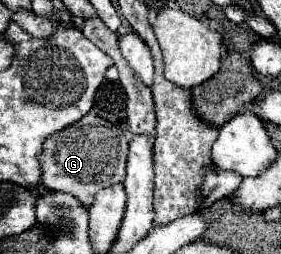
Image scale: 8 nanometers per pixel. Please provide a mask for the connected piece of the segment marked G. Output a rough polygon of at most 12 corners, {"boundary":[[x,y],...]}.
{"boundary":[[93,113],[47,137],[41,183],[91,205],[125,177],[125,131]]}

